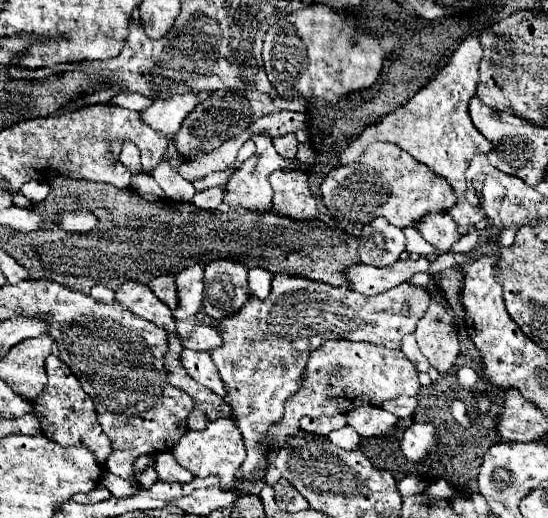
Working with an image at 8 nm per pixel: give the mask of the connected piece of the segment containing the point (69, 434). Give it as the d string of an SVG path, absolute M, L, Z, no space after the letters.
M50 355L46 359L46 375L48 383L44 387L44 393L40 393L40 397L34 401L34 413L42 425L42 433L64 447L88 445L96 453L98 461L104 463L106 457L110 455L110 441L98 423L92 399L82 389L76 375L72 375L70 369L64 365L64 361L60 361L60 357Z

